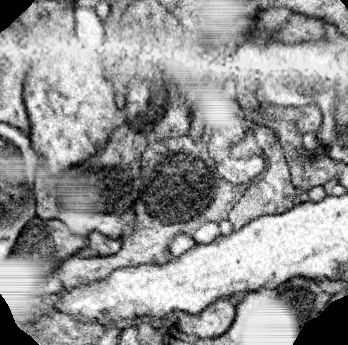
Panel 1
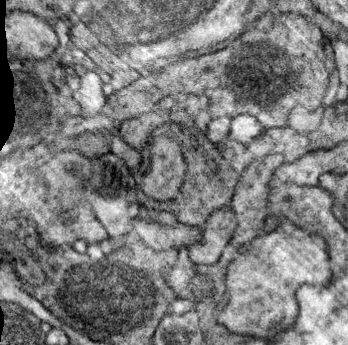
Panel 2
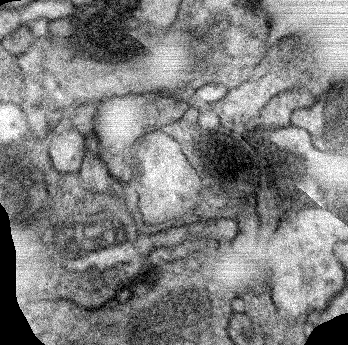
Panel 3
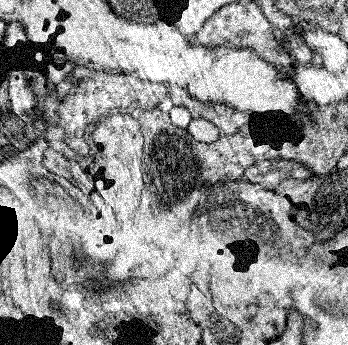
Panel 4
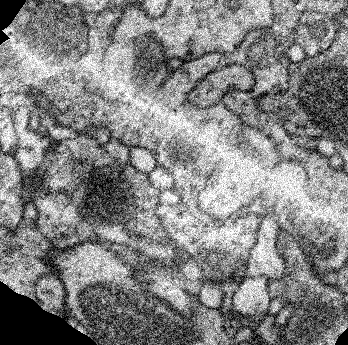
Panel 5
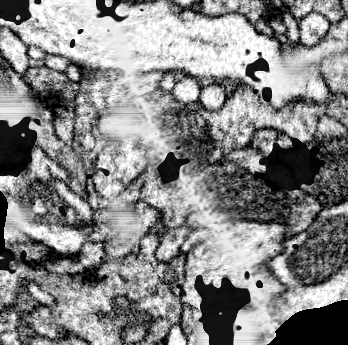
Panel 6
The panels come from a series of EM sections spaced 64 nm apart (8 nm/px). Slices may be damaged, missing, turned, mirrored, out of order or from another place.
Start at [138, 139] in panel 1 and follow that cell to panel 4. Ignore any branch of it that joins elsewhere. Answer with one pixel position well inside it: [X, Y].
[237, 212]

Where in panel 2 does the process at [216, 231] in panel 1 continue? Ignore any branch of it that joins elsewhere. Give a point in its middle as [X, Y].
[219, 130]

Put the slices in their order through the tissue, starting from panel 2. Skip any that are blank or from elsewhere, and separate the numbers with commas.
2, 5, 3, 4, 6, 1

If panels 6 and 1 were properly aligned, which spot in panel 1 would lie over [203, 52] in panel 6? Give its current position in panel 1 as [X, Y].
[209, 266]

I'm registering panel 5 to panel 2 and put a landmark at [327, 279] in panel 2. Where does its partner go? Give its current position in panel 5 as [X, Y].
[128, 8]

